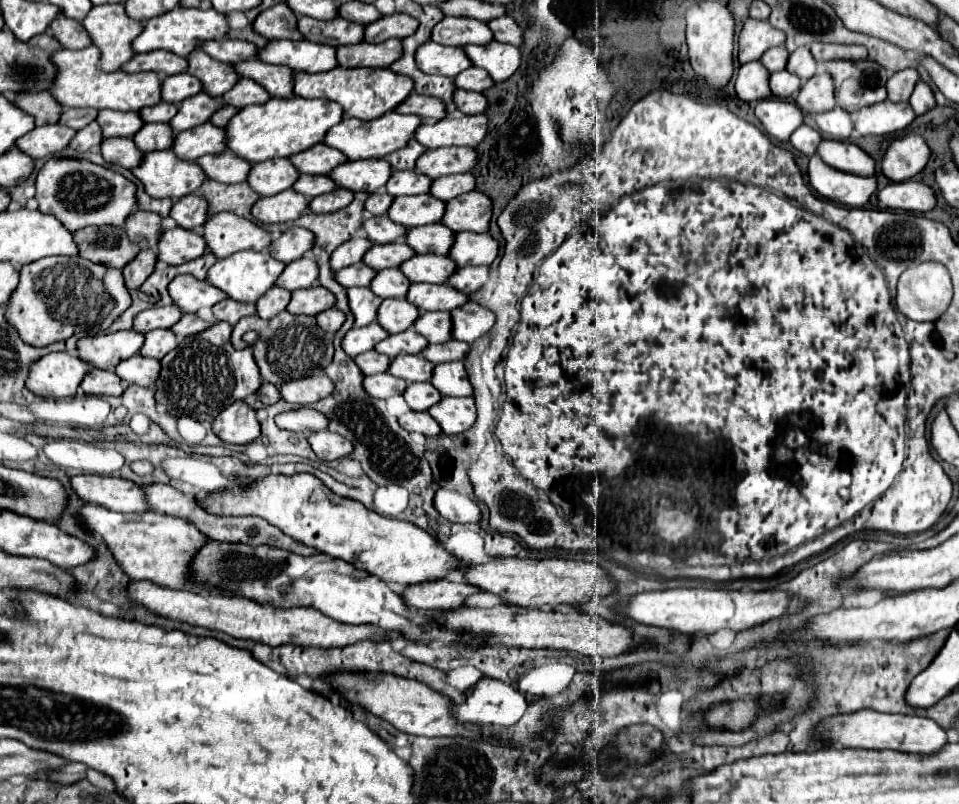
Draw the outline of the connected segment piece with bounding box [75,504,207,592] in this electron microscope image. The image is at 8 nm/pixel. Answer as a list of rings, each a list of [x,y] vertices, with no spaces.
[[[85,504],[75,514],[77,522],[91,532],[93,536],[101,536],[107,548],[111,550],[113,558],[121,566],[121,570],[133,580],[151,580],[155,584],[163,584],[169,588],[183,588],[193,592],[203,592],[207,588],[193,586],[187,580],[187,568],[207,540],[195,526],[191,526],[183,518],[163,516],[157,512],[143,512],[143,514],[119,514],[107,508],[99,508],[97,504]]]

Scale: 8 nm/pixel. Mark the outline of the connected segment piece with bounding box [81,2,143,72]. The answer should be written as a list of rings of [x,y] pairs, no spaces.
[[[121,2],[93,6],[81,24],[93,46],[97,46],[101,52],[99,68],[103,72],[119,70],[121,64],[133,56],[131,40],[143,30],[141,22],[131,20],[125,14],[125,6]]]

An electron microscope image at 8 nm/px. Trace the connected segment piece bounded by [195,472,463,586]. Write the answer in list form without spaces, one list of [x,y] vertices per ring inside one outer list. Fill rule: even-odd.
[[[271,474],[257,480],[241,480],[239,476],[233,476],[229,484],[237,484],[239,490],[223,488],[221,492],[205,494],[205,498],[195,496],[197,504],[215,516],[265,518],[295,542],[341,558],[355,568],[377,576],[379,580],[409,586],[443,578],[463,566],[459,558],[447,554],[425,530],[405,520],[385,518],[373,510],[367,510],[357,500],[337,496],[313,474]]]

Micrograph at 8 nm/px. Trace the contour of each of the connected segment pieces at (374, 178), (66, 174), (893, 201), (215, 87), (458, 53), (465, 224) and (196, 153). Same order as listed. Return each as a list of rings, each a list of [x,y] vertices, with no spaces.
[[[347,160],[339,168],[331,170],[331,180],[351,192],[375,192],[387,184],[391,176],[391,166],[385,160]]]
[[[51,158],[39,170],[35,180],[37,210],[55,216],[67,230],[79,230],[85,226],[123,226],[125,218],[135,212],[135,184],[121,174],[97,166],[89,160],[75,158]]]
[[[917,180],[887,184],[877,192],[877,198],[883,208],[907,210],[907,212],[919,212],[919,214],[933,210],[937,202],[935,192]]]
[[[193,50],[187,56],[187,64],[189,64],[187,72],[191,76],[199,78],[203,84],[203,92],[207,92],[213,98],[223,96],[223,92],[231,90],[235,86],[235,82],[239,80],[239,76],[235,74],[231,64],[217,62],[201,50]]]
[[[433,40],[421,44],[415,52],[415,62],[425,74],[441,74],[455,78],[459,72],[471,66],[471,60],[461,48],[435,44]]]
[[[465,192],[445,204],[441,224],[453,232],[487,232],[491,220],[491,200],[481,192]]]
[[[205,122],[201,126],[195,126],[191,130],[179,132],[173,140],[171,150],[181,160],[197,160],[205,154],[219,154],[223,152],[223,128],[213,126],[211,122]]]

